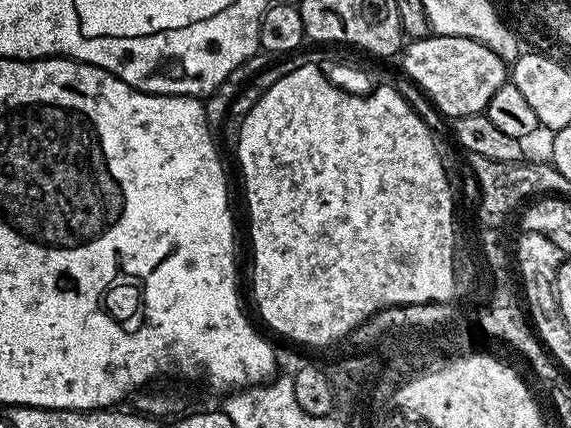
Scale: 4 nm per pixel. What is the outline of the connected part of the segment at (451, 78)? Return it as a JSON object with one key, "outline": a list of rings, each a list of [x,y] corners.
{"outline":[[[430,34],[422,40],[409,40],[400,53],[401,68],[425,91],[425,96],[448,118],[482,114],[495,92],[511,76],[506,61],[500,60],[483,42],[462,36]]]}

